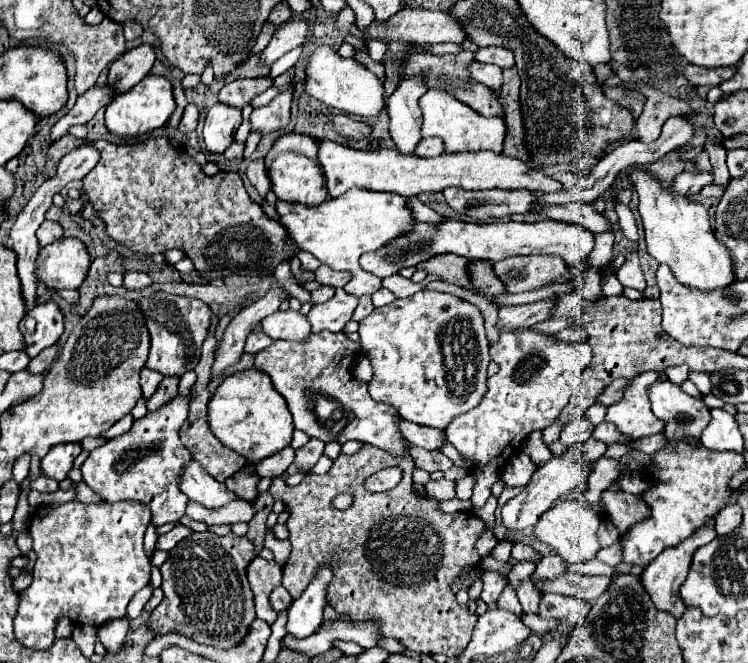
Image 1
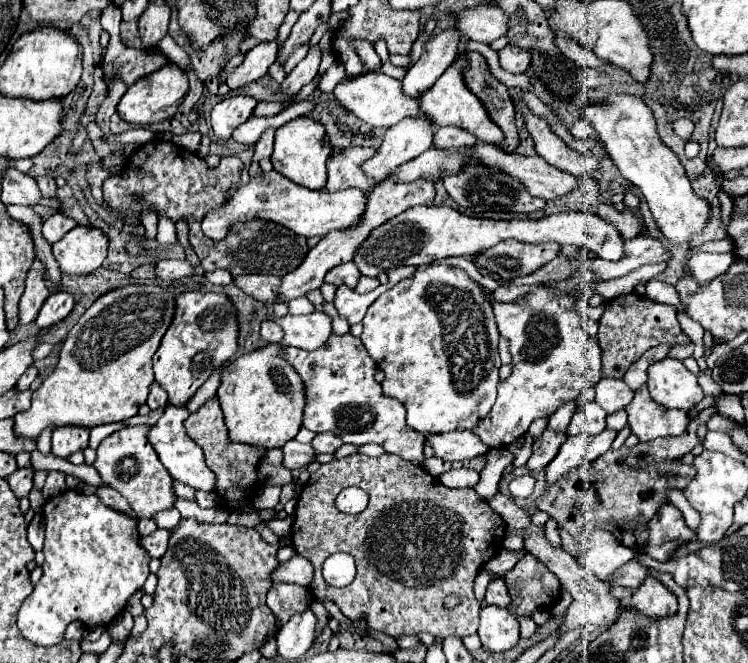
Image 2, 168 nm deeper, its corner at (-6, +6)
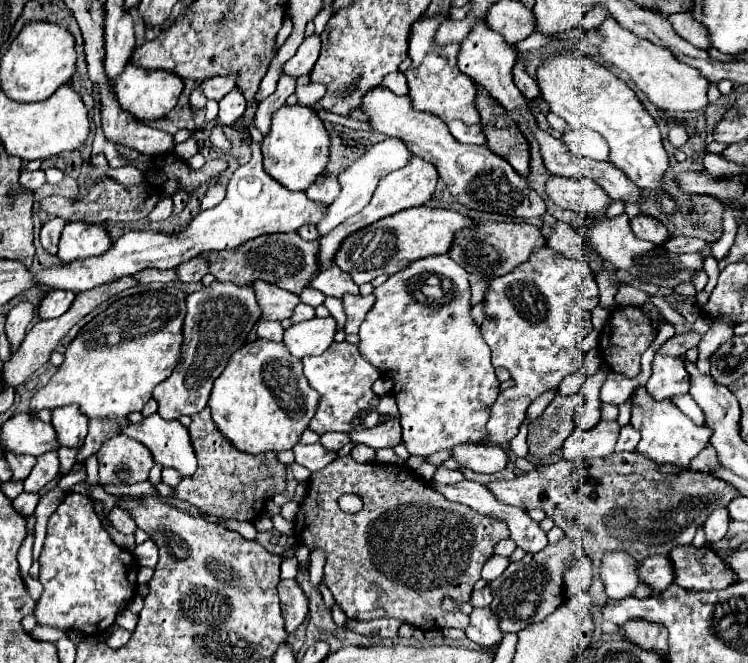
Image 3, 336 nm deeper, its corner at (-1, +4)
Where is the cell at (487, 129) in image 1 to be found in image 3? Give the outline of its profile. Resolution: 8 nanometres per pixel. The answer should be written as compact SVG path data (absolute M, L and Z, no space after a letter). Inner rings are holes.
M420 18L412 26L410 34L410 48L408 56L412 58L412 66L406 70L408 78L408 88L410 88L410 98L412 98L412 108L430 112L438 118L442 118L446 124L452 120L462 120L466 124L478 124L480 116L474 108L474 82L468 78L464 72L458 70L456 56L460 52L460 44L452 46L436 46L434 44L434 30L440 26L444 18Z

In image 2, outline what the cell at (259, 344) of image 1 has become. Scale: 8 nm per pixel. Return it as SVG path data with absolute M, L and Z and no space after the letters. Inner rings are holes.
M265 320L265 322L261 324L261 336L263 336L263 340L267 340L267 342L281 342L281 340L283 340L281 326L279 326L275 320Z

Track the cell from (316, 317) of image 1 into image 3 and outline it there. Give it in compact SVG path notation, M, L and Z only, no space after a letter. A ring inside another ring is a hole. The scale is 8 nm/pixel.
M344 294L342 296L342 304L344 304L344 312L346 312L346 326L344 332L346 334L356 334L364 316L368 314L368 310L372 308L372 304L376 302L376 298L370 296L354 296L354 294Z

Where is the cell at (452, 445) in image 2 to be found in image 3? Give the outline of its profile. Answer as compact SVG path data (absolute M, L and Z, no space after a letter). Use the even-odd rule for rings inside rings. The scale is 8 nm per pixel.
M456 444L452 452L452 458L458 464L482 474L500 472L508 462L508 454L492 444Z

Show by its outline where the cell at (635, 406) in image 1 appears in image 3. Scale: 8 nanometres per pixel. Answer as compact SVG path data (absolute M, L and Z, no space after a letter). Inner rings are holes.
M644 386L636 388L636 392L632 394L632 422L630 424L642 434L636 450L660 464L668 462L676 466L688 466L688 462L704 450L704 446L708 444L712 436L712 430L708 430L706 426L696 426L672 402L652 400L652 396L646 392Z

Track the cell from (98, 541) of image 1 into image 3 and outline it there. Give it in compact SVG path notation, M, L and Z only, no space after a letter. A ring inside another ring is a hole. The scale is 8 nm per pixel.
M68 492L58 510L50 516L46 542L38 560L40 560L40 582L44 586L44 592L34 608L38 626L50 626L58 630L74 630L80 634L98 636L114 624L116 616L130 604L130 600L136 594L138 564L134 556L110 540L106 530L100 526L100 520L92 508L90 498L84 494Z

